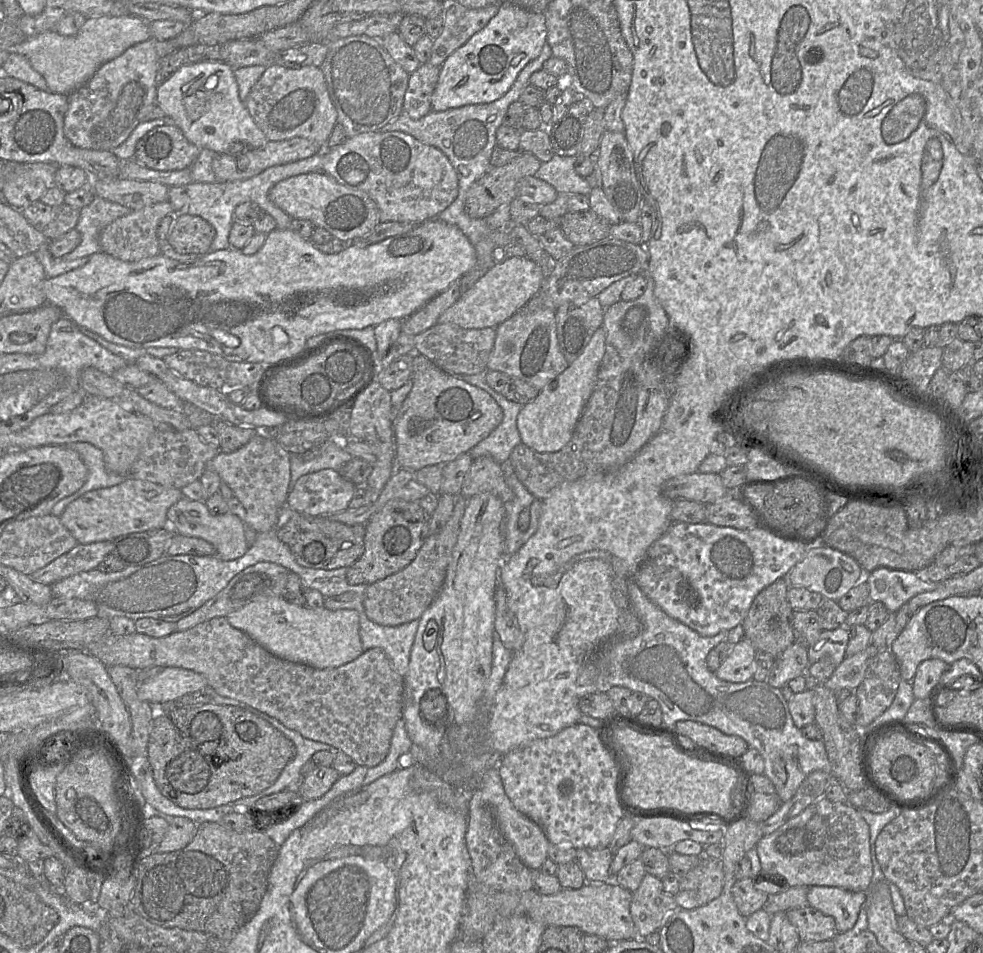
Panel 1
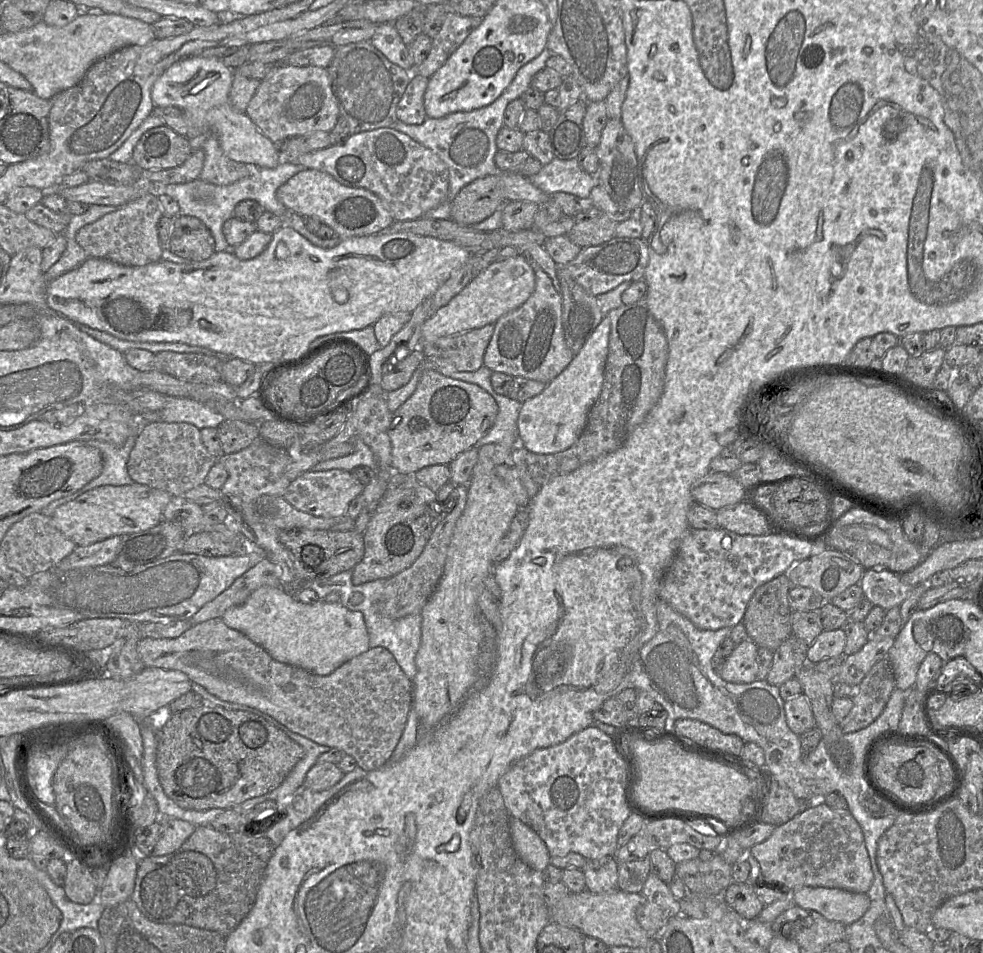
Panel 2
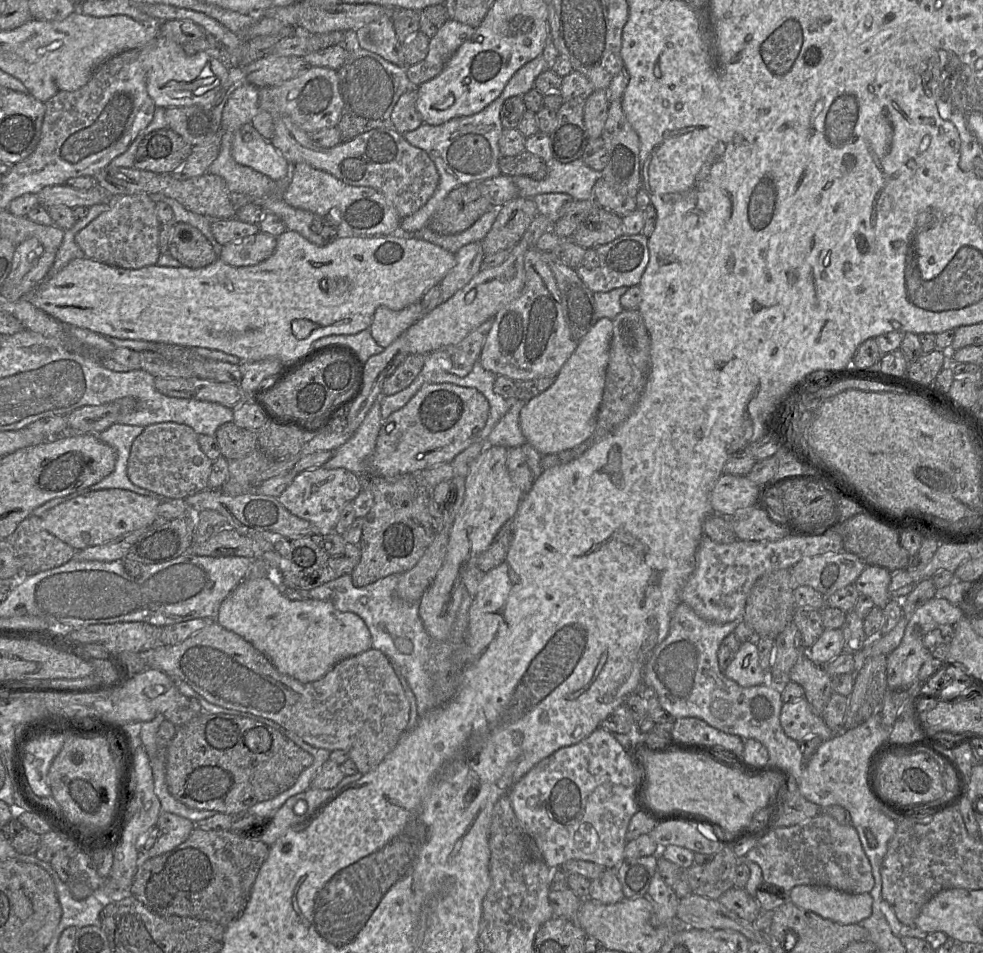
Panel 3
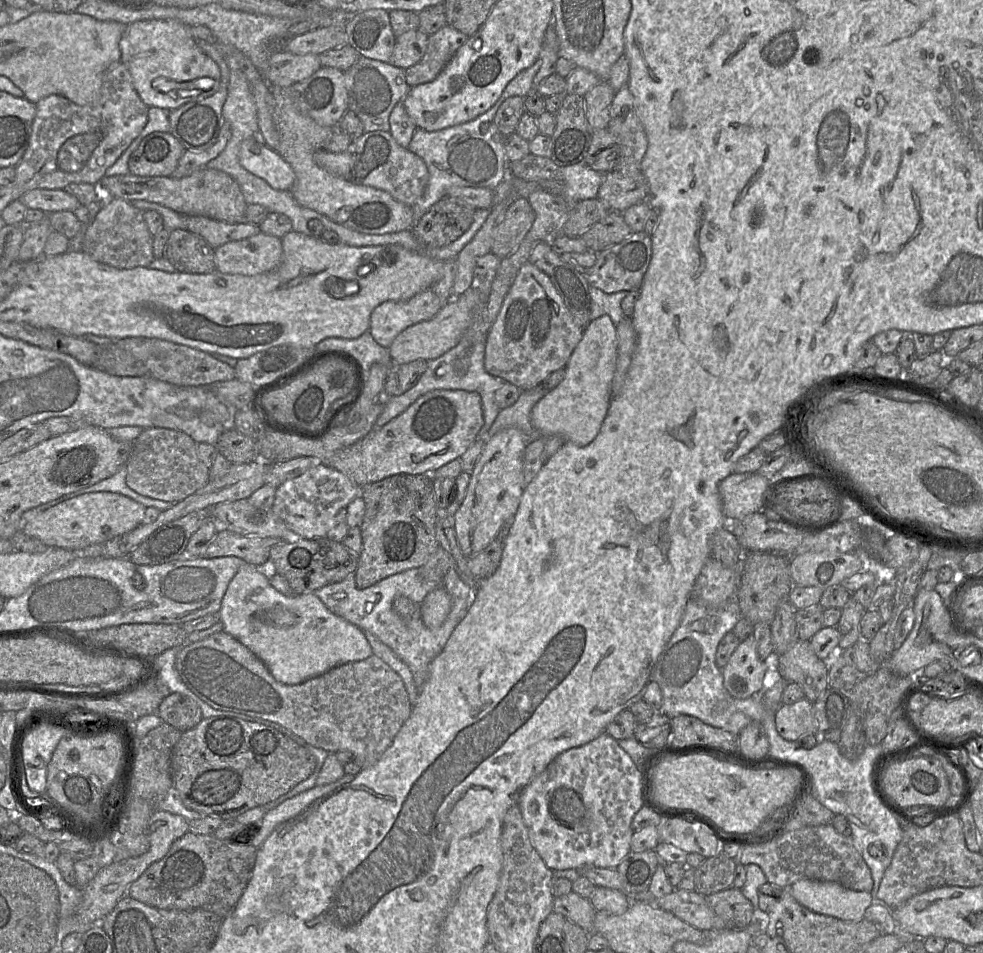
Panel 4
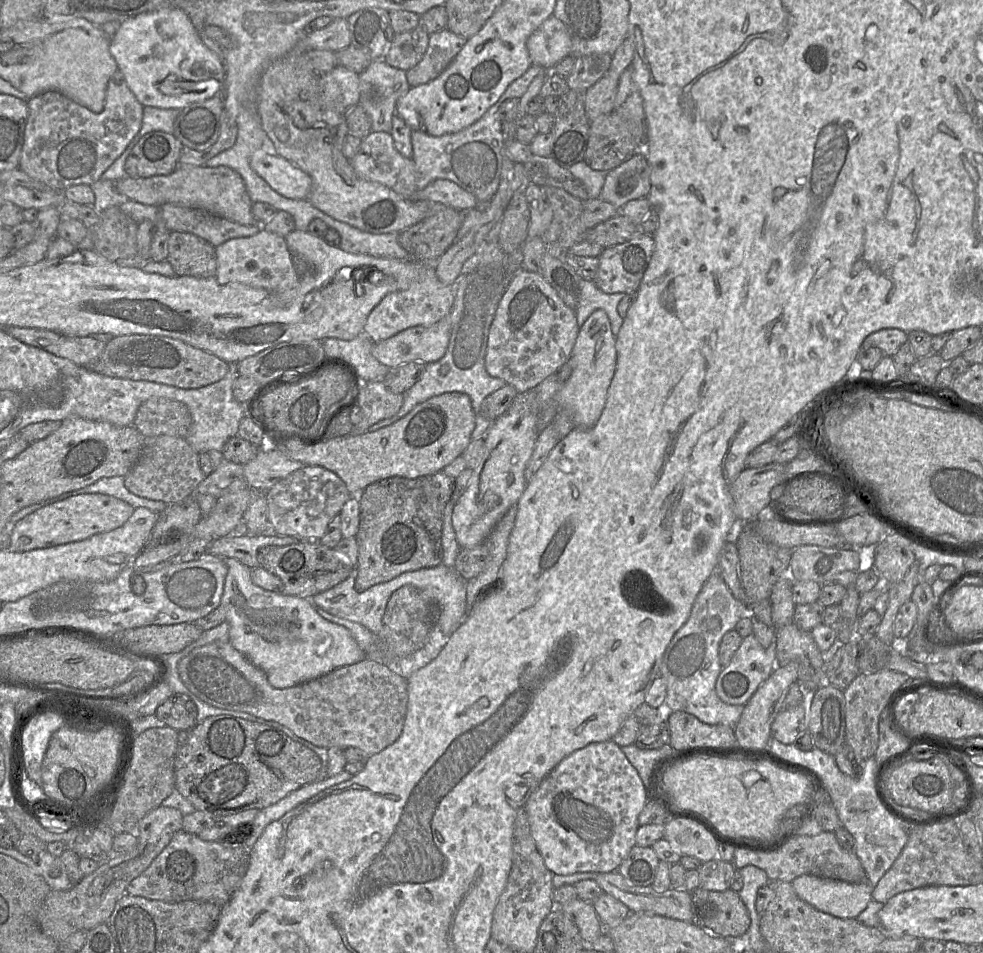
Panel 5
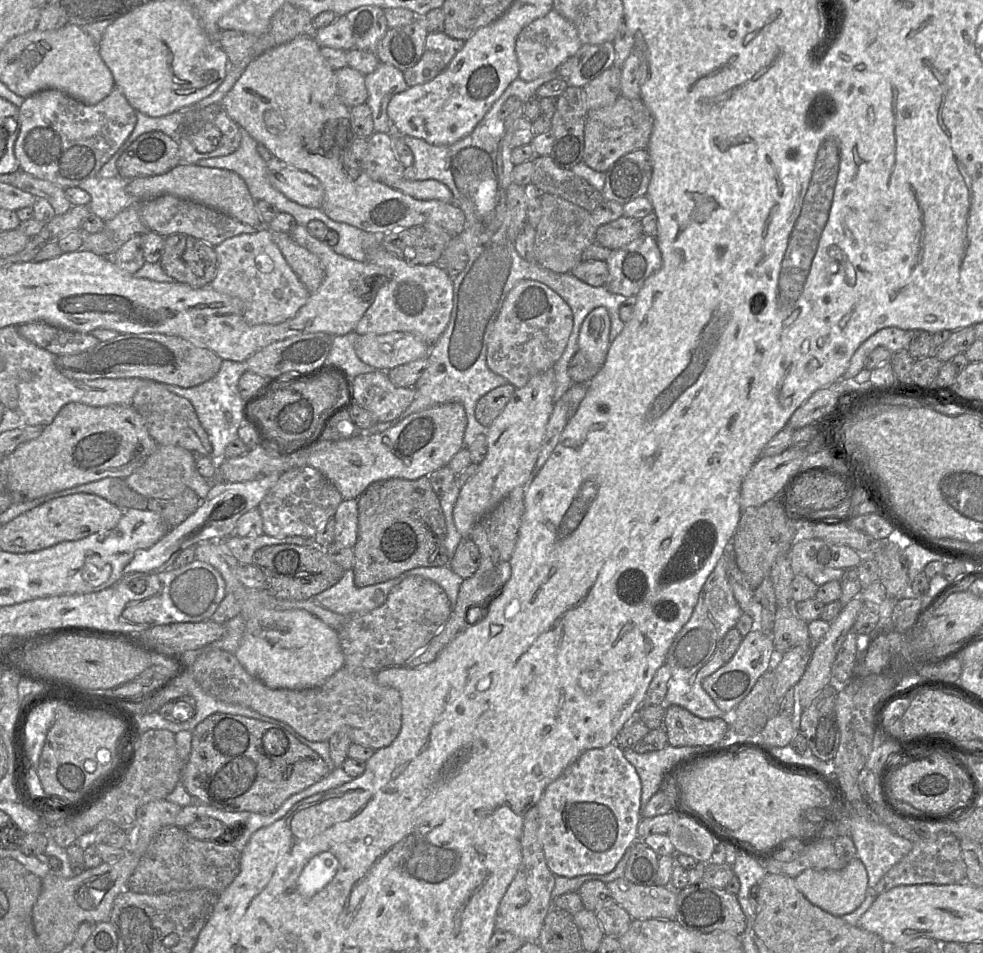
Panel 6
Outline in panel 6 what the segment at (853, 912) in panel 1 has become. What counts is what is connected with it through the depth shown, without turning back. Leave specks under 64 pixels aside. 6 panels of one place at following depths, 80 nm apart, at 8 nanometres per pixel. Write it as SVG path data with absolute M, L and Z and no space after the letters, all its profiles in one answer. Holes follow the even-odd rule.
M858 858L841 870L806 869L795 878L795 885L809 902L837 917L855 911L865 900L869 889L866 868Z

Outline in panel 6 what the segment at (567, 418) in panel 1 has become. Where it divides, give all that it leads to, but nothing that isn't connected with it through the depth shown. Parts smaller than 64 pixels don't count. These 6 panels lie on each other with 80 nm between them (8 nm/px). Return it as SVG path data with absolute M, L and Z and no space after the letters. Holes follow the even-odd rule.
M603 307L593 309L583 321L578 339L579 350L593 364L596 371L606 361L610 341L611 320L608 310Z

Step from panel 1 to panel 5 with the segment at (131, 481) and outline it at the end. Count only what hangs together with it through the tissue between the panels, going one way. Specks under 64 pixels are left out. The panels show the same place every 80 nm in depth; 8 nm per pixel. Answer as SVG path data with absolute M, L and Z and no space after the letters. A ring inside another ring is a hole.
M101 493L71 496L46 505L17 521L10 531L9 550L25 552L80 541L122 526L135 508L118 498Z

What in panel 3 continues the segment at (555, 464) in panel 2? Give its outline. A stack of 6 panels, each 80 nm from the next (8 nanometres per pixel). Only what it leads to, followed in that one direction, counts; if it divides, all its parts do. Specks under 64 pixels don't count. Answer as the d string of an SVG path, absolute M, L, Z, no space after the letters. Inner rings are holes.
M623 309L613 320L613 335L603 398L597 413L592 435L583 443L559 453L542 455L543 470L571 462L584 454L594 444L617 430L634 411L650 376L650 336L638 309Z

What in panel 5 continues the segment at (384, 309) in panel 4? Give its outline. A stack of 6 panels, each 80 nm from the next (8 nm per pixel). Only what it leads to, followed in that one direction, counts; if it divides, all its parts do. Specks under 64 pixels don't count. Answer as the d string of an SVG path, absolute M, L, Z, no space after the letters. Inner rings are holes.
M435 264L425 267L424 277L406 290L386 295L371 311L364 326L374 343L381 342L415 326L431 326L450 315L455 300L455 286L444 285L436 276Z

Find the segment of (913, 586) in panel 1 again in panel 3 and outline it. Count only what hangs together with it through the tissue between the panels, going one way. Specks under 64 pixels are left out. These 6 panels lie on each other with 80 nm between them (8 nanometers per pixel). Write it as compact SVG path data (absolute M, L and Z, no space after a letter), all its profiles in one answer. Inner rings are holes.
M867 565L853 585L859 594L870 597L875 606L883 609L892 599L888 591L890 581L891 573L887 569Z

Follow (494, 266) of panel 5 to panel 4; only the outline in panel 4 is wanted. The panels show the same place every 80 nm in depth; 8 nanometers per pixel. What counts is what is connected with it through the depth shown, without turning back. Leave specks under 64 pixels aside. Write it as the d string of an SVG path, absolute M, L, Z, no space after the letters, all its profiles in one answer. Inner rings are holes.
M480 314L472 319L472 323L463 333L459 343L437 359L427 361L427 368L417 383L407 392L396 397L387 397L384 409L375 423L375 428L381 428L397 416L405 412L417 399L433 390L464 390L477 392L482 400L484 425L477 439L484 439L501 409L495 401L495 392L506 382L504 379L492 376L484 367L485 349L489 325Z

